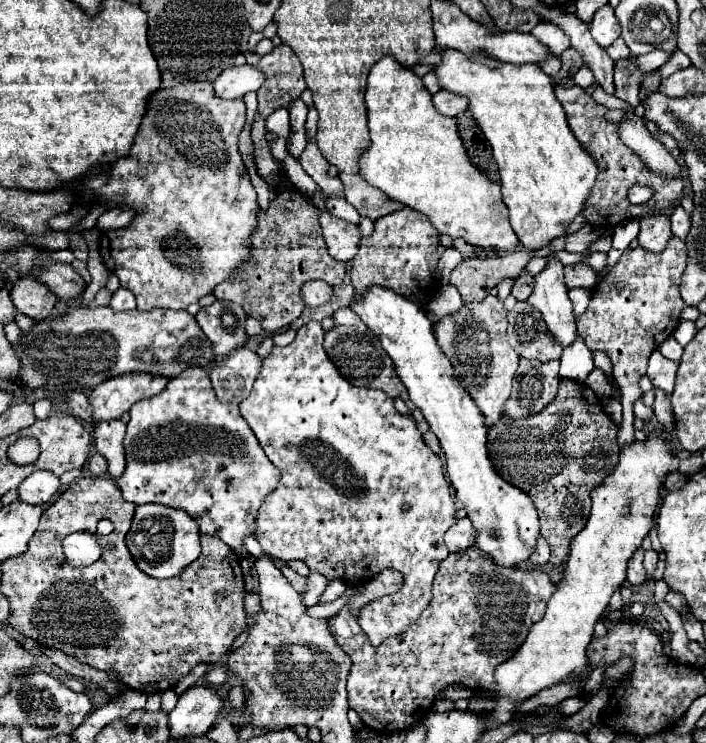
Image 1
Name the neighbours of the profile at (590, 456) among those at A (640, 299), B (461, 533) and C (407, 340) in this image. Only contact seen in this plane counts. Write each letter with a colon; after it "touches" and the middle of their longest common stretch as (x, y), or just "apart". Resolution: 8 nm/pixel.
A: touches (617, 437)
B: apart
C: touches (511, 483)

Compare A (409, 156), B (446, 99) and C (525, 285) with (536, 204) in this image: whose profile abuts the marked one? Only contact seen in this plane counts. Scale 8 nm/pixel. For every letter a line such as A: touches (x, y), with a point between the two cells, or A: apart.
A: touches (507, 213)
B: touches (458, 94)
C: apart

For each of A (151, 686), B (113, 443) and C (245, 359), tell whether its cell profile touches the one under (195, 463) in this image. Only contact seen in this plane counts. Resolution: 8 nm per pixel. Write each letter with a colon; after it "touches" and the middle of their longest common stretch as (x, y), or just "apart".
A: touches (221, 540)
B: touches (124, 451)
C: touches (215, 393)

